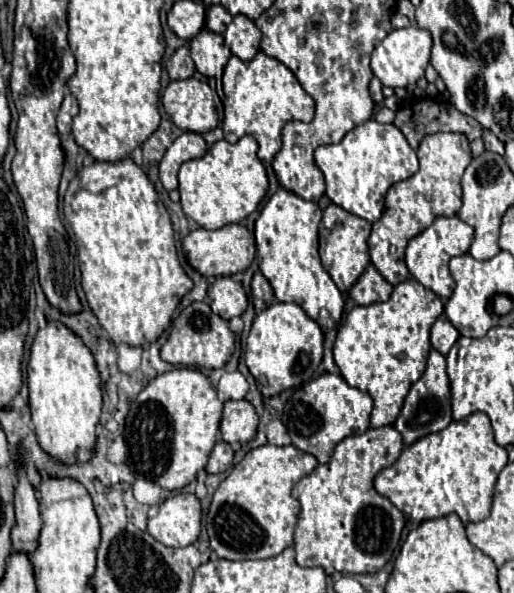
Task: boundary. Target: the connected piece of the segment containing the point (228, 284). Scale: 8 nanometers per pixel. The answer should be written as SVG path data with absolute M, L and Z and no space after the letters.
M219 277L211 287L209 287L209 299L211 299L211 309L213 313L219 313L223 319L239 317L247 309L247 295L241 283L233 281L231 277Z

